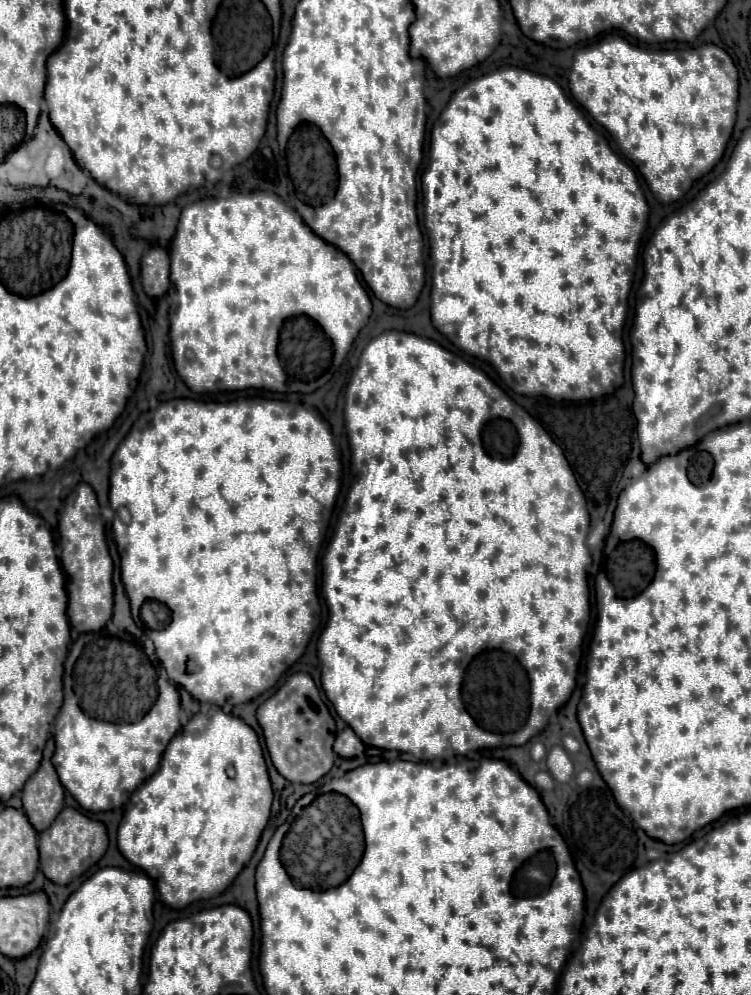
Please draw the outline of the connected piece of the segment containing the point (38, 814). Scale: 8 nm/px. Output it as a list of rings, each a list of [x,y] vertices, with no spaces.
[[[49,740],[47,748],[43,752],[41,766],[25,782],[23,796],[21,796],[25,816],[37,832],[43,832],[63,808],[63,792],[65,790],[63,790],[63,786],[57,778],[57,772],[51,764],[51,756],[53,756],[53,740]]]

